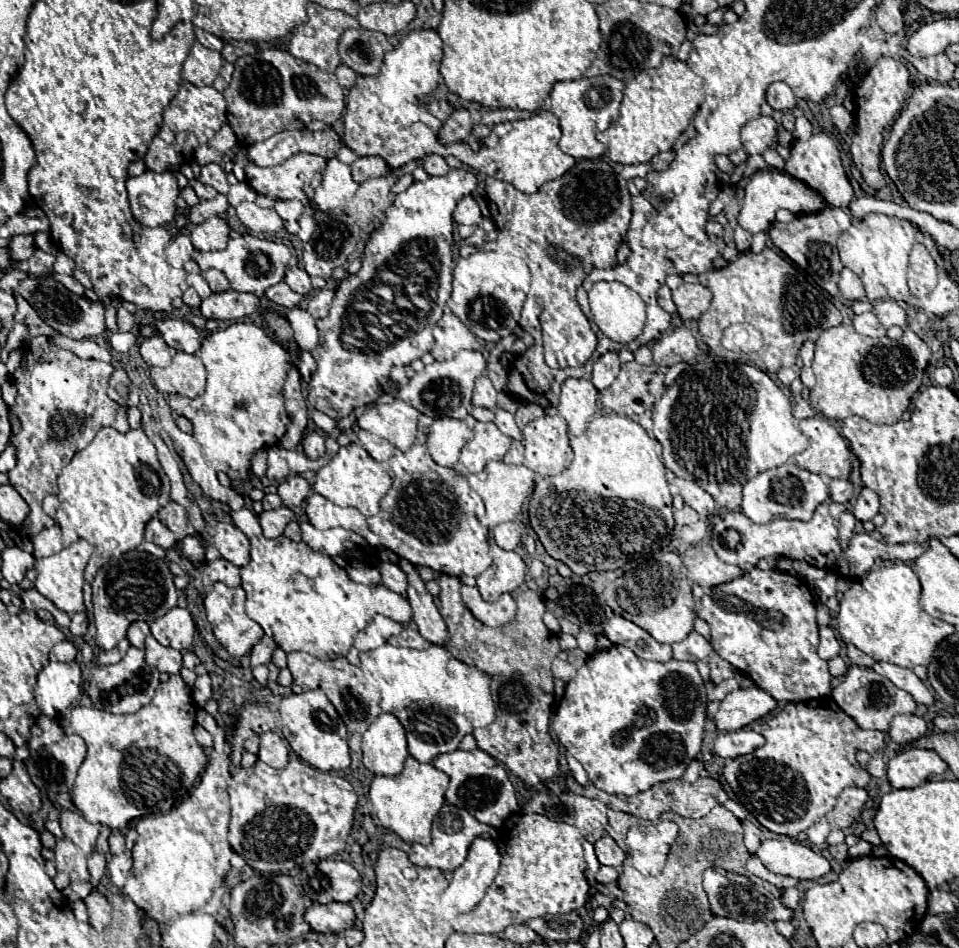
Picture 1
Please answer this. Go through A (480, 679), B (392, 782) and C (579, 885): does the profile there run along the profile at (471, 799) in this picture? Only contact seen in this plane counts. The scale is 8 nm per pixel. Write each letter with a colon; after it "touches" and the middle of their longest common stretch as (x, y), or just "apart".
A: touches (444, 752)
B: touches (446, 775)
C: touches (507, 817)

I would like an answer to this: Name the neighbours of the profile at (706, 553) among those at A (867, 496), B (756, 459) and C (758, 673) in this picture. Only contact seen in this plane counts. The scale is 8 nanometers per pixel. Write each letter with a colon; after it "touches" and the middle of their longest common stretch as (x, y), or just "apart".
A: apart
B: apart
C: touches (724, 582)

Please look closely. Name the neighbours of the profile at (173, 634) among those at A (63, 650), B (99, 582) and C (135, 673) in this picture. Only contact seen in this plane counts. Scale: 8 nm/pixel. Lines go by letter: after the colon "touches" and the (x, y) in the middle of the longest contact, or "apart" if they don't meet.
A: apart
B: touches (163, 614)
C: apart

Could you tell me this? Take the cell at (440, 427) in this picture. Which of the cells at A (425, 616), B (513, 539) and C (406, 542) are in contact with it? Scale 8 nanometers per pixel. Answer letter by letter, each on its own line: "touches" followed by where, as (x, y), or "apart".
A: apart
B: apart
C: touches (431, 456)

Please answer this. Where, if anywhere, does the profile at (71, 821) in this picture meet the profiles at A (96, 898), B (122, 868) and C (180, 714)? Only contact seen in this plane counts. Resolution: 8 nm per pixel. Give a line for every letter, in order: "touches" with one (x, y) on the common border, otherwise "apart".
A: apart
B: apart
C: touches (86, 820)

